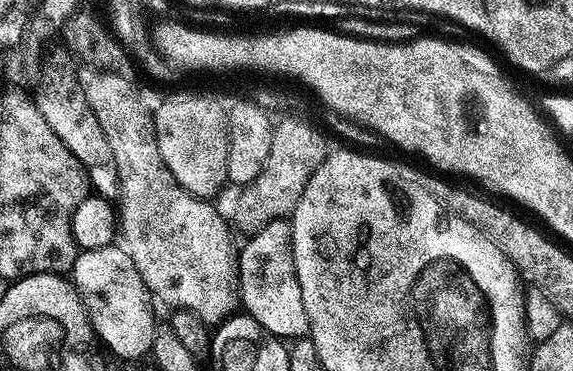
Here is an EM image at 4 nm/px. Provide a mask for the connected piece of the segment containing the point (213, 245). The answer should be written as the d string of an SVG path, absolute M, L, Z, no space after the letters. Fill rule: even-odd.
M94 66L80 67L77 75L89 106L93 114L97 114L97 122L101 122L101 130L109 142L111 163L119 179L117 222L121 227L122 243L137 266L137 274L141 274L145 286L160 305L168 304L168 309L191 312L208 326L222 324L228 316L236 315L240 307L237 244L231 241L233 232L228 221L227 224L223 221L222 214L214 208L211 200L201 200L189 194L179 185L177 178L173 178L157 150L152 113L149 108L147 112L142 98L125 77L119 76L118 71L102 71Z

